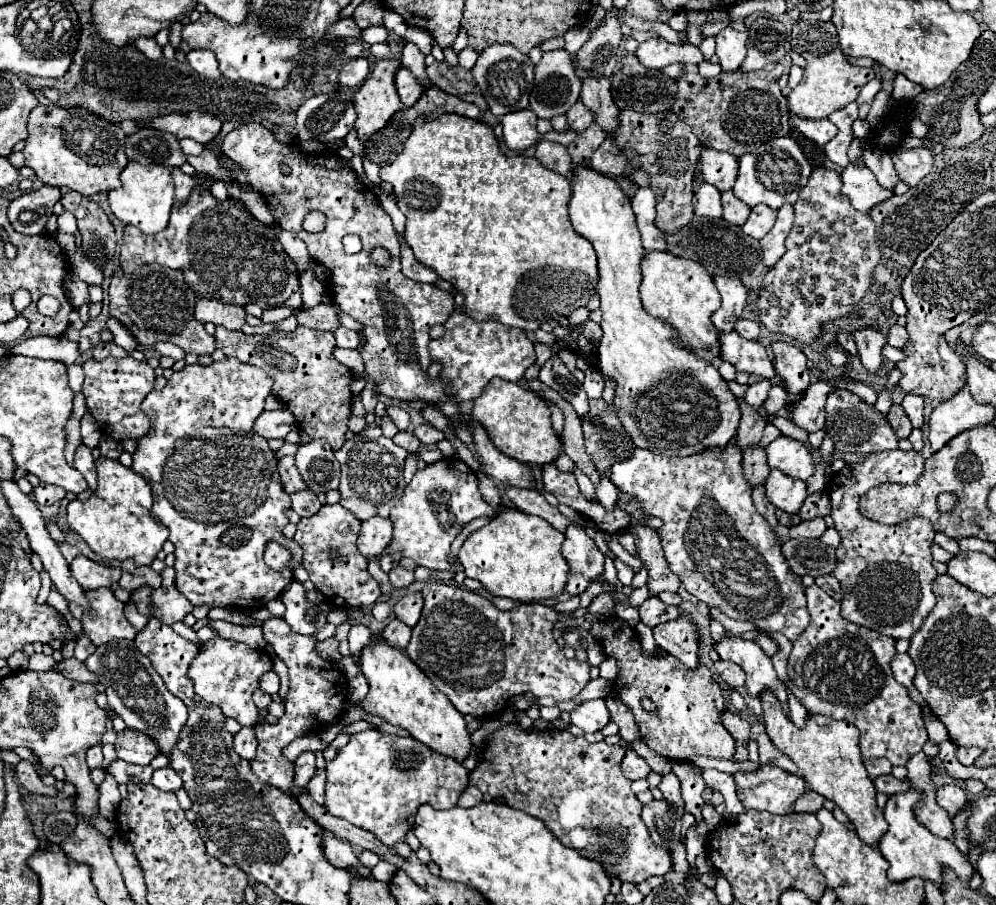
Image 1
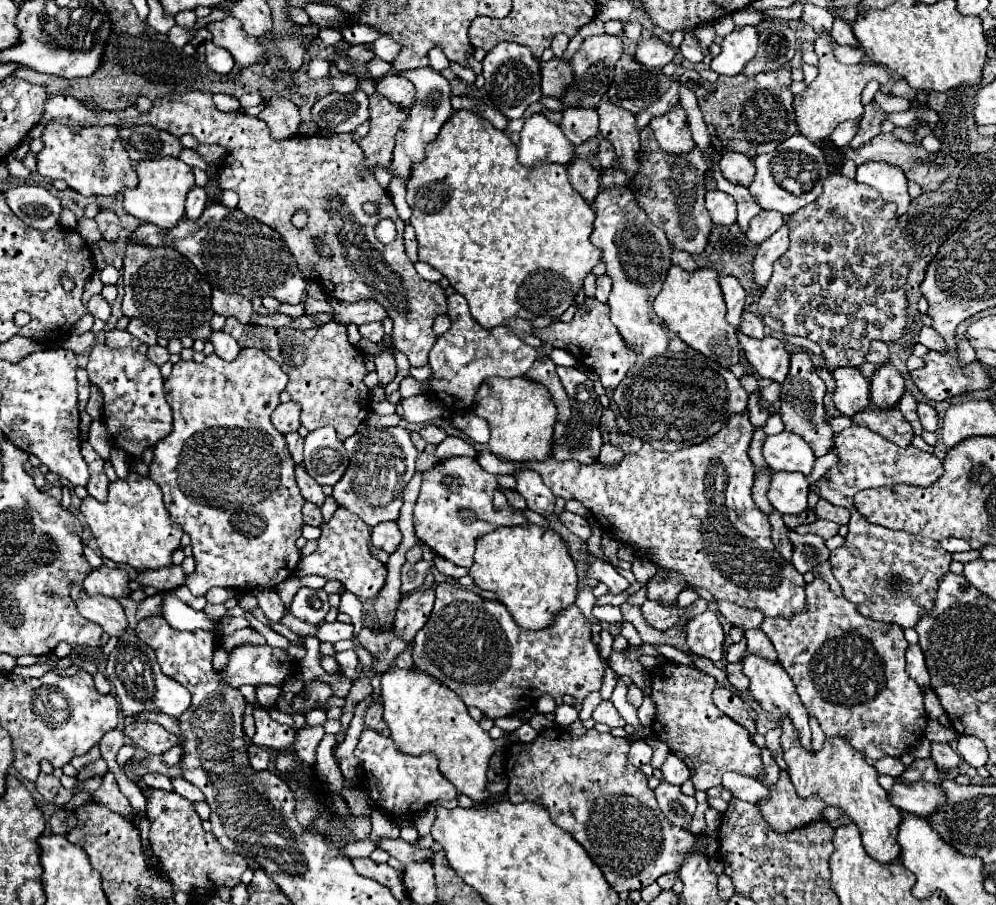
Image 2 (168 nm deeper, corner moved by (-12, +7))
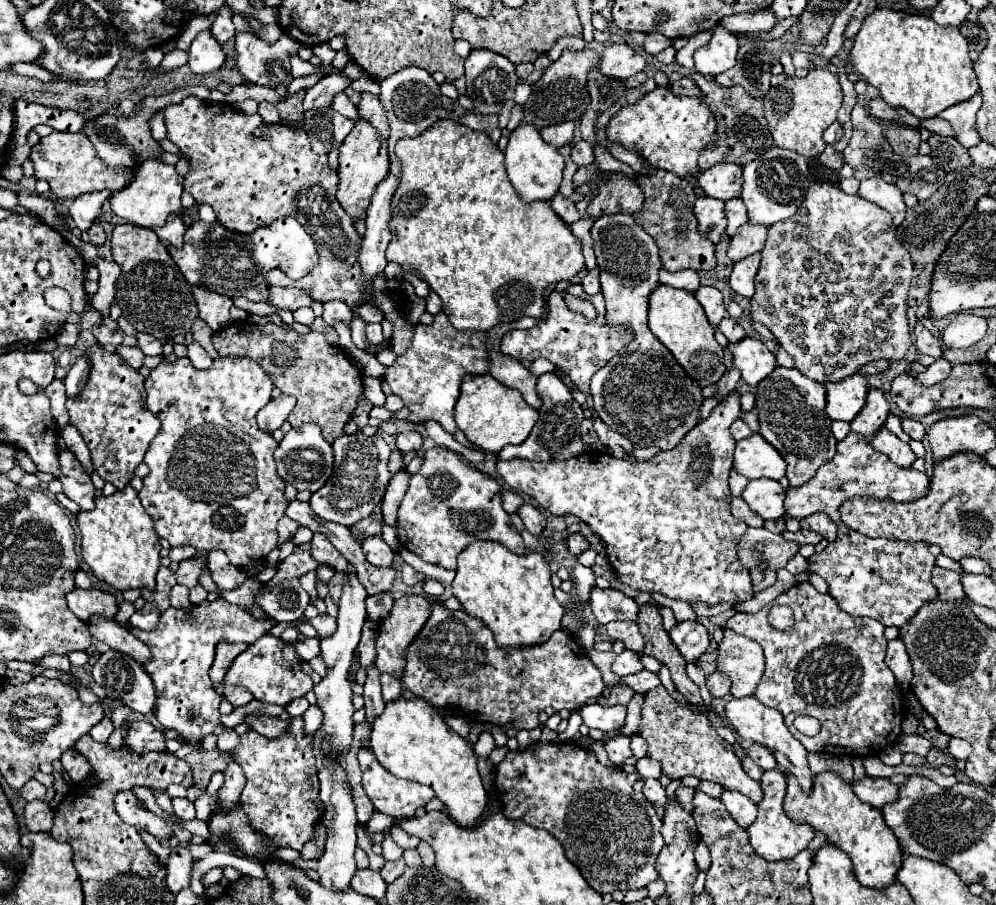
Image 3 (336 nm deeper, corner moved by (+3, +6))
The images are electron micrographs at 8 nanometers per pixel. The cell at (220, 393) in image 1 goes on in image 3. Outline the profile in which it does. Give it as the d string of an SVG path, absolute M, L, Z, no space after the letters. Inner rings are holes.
M219 356L217 360L213 360L213 364L207 368L207 370L197 370L193 368L193 364L189 362L189 358L179 358L177 362L173 364L167 364L167 362L161 362L157 368L151 370L149 378L145 380L145 390L147 390L147 408L157 414L157 418L161 420L161 430L159 434L153 438L153 442L149 444L149 450L145 454L145 464L149 466L149 476L143 480L143 488L139 492L139 498L141 498L141 504L143 508L147 510L147 514L153 518L155 522L155 532L165 538L171 546L183 546L183 544L191 544L197 548L197 552L201 556L195 556L195 558L189 558L189 560L183 560L179 570L175 572L177 576L177 582L179 584L185 584L187 588L193 588L197 586L197 578L201 574L201 568L203 568L203 554L209 554L213 548L217 550L223 550L227 554L227 558L231 560L233 566L239 566L239 568L245 568L247 564L255 562L255 560L263 560L265 554L269 554L275 546L277 546L277 522L285 516L285 508L287 508L287 500L285 500L285 484L283 480L277 476L275 472L275 460L273 460L273 452L277 448L277 442L275 438L269 434L269 432L263 432L259 430L257 422L255 422L255 416L257 412L271 400L271 390L273 390L273 382L271 378L261 370L261 366L255 362L255 360L249 360L249 358L223 358Z

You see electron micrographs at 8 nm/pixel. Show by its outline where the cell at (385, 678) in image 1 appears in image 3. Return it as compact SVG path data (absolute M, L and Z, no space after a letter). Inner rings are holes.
M399 698L397 702L389 702L385 712L373 722L371 750L379 764L393 776L431 786L449 818L457 824L471 828L479 822L487 806L487 793L477 772L473 748L457 732L449 730L445 720L433 712L427 700Z

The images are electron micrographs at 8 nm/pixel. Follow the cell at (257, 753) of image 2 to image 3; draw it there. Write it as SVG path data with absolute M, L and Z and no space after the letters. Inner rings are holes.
M229 762L227 768L223 770L223 776L225 776L225 782L217 792L217 798L221 808L229 812L239 804L239 796L245 788L245 774L237 762Z

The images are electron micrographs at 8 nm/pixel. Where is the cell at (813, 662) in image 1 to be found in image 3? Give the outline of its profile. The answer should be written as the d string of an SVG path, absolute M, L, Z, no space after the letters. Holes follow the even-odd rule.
M809 582L795 584L781 596L777 596L773 602L763 606L755 614L735 614L727 620L725 628L743 634L747 638L753 638L761 644L765 652L765 672L753 692L753 696L769 706L781 712L785 718L785 726L789 732L809 750L809 752L825 752L825 754L853 754L853 756L869 756L879 752L881 748L887 748L897 742L897 736L901 734L901 722L905 718L905 704L897 690L895 676L885 664L885 648L887 640L883 636L883 626L877 620L871 618L857 618L843 612L831 594L819 594ZM773 604L787 604L795 612L795 622L787 630L775 630L767 622L769 608ZM805 714L813 716L821 722L821 732L813 738L803 736L793 726L793 718Z

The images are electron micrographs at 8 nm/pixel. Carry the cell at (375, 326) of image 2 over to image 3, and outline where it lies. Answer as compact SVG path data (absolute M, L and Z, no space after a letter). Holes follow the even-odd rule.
M367 324L367 340L373 346L383 344L385 338L383 338L383 332L381 332L381 324Z

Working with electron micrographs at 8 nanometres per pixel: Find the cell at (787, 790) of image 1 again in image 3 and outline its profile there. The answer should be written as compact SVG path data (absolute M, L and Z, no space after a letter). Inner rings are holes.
M773 768L773 770L765 770L763 778L759 780L761 788L763 788L763 800L759 802L759 816L753 822L753 828L749 828L749 838L751 838L751 846L755 848L755 852L769 860L769 862L779 862L779 860L791 860L795 858L801 850L807 848L807 844L813 840L815 832L807 826L807 824L793 824L793 820L789 820L789 816L785 816L783 810L783 798L785 798L785 790L787 790L787 776Z

